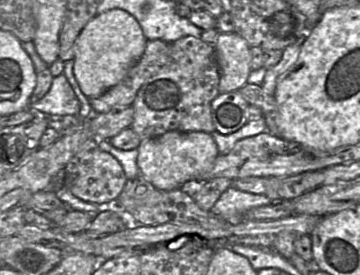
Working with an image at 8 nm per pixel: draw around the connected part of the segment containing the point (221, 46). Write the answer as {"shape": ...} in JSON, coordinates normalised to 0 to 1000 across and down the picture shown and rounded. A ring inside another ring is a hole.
{"shape":[[[656,116],[608,120],[597,182],[611,251],[611,342],[664,331],[700,258],[692,160]]]}

